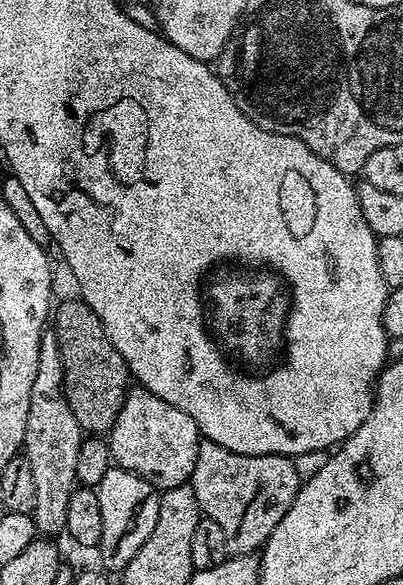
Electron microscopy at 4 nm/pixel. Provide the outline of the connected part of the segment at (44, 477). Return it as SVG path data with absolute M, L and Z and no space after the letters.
M47 329L43 331L40 341L40 359L36 361L36 381L32 381L32 401L28 401L28 425L22 442L24 457L28 465L32 465L32 481L36 484L36 505L32 514L39 536L58 537L58 534L61 536L65 532L68 501L78 483L76 461L83 440L82 426L72 414L64 393L64 361L60 361L60 345L53 330Z

